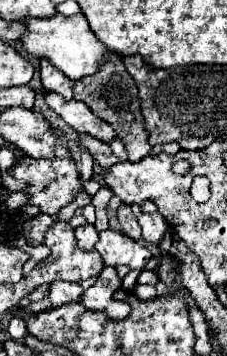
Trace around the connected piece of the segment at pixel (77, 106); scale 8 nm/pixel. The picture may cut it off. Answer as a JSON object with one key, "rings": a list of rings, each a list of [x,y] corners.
{"rings":[[[46,93],[44,99],[46,99],[46,105],[48,105],[54,113],[58,113],[58,115],[62,117],[62,121],[64,121],[68,127],[72,127],[74,131],[86,133],[86,135],[96,137],[96,139],[100,139],[100,141],[104,141],[104,143],[116,137],[116,135],[114,135],[114,129],[112,129],[108,123],[102,123],[102,119],[98,119],[98,117],[88,109],[86,103],[76,101],[76,99],[66,101],[66,99],[64,99],[62,95],[58,95],[58,93]]]}

